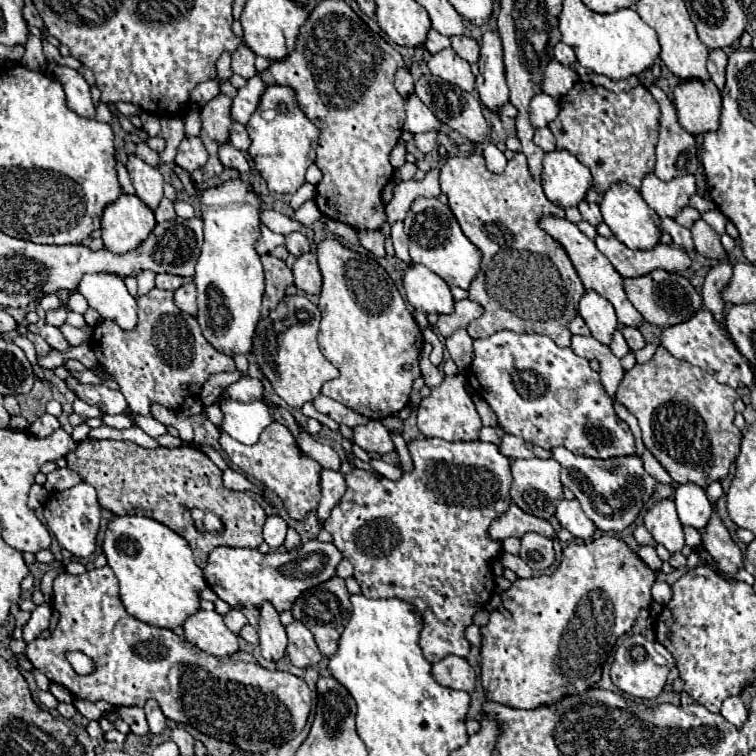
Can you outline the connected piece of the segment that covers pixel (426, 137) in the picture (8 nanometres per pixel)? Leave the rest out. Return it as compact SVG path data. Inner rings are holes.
M424 133L424 135L414 135L416 147L422 153L432 153L436 149L436 133Z

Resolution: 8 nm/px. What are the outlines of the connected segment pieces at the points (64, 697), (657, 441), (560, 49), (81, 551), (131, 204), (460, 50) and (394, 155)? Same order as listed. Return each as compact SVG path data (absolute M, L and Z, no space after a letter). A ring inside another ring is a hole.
M50 683L50 689L48 689L58 701L62 703L72 703L74 701L74 695L64 687L64 685L58 685L58 683Z
M660 345L648 363L634 365L624 373L616 399L638 419L646 449L676 483L694 483L706 489L712 481L728 477L742 439L734 425L736 391L732 387L716 383L704 369L672 357Z
M556 43L556 47L554 47L554 59L556 61L560 61L562 65L572 65L574 61L576 61L576 55L574 55L574 51L566 45L566 43Z
M78 483L66 491L52 493L44 505L44 517L50 533L58 539L60 547L76 557L90 557L94 553L100 527L100 505L94 487L90 487L88 483Z
M120 195L104 209L102 241L104 249L120 255L136 249L154 229L154 213L136 195Z
M450 37L452 41L452 49L456 51L456 55L460 55L462 59L466 59L468 63L476 63L478 57L480 57L480 47L474 39L468 39L468 37Z
M398 141L396 143L396 147L392 149L392 153L390 153L390 163L394 165L394 167L400 167L400 165L404 165L406 163L406 147L404 147L404 143L402 141Z

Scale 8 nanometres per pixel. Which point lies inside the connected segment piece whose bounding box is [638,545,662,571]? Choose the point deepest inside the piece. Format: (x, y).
(647, 554)

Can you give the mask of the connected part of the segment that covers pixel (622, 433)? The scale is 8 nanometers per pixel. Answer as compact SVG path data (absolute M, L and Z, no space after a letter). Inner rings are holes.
M500 331L486 339L476 339L468 381L472 389L496 413L498 425L504 433L522 437L524 441L544 449L566 447L572 453L596 459L610 459L636 453L634 435L628 423L624 423L614 413L612 401L606 395L598 373L590 369L588 359L578 357L570 347L558 347L546 335L516 335L514 331Z

